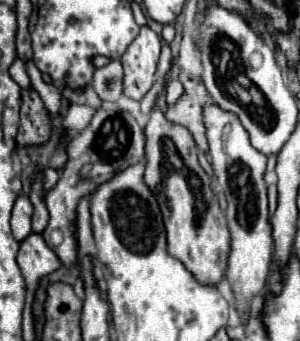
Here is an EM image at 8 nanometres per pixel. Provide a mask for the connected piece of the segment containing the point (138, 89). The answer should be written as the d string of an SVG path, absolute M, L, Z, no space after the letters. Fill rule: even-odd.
M141 27L135 41L121 57L123 63L123 95L139 101L155 83L155 65L159 61L161 37L149 27Z

